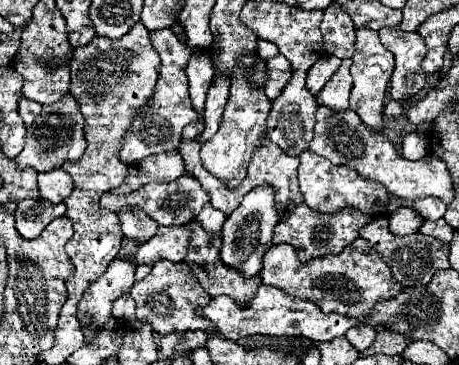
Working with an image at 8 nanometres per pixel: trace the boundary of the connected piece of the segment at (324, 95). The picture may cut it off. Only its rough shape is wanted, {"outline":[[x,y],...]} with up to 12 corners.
{"outline":[[344,59],[318,95],[334,111],[348,109],[352,59]]}

